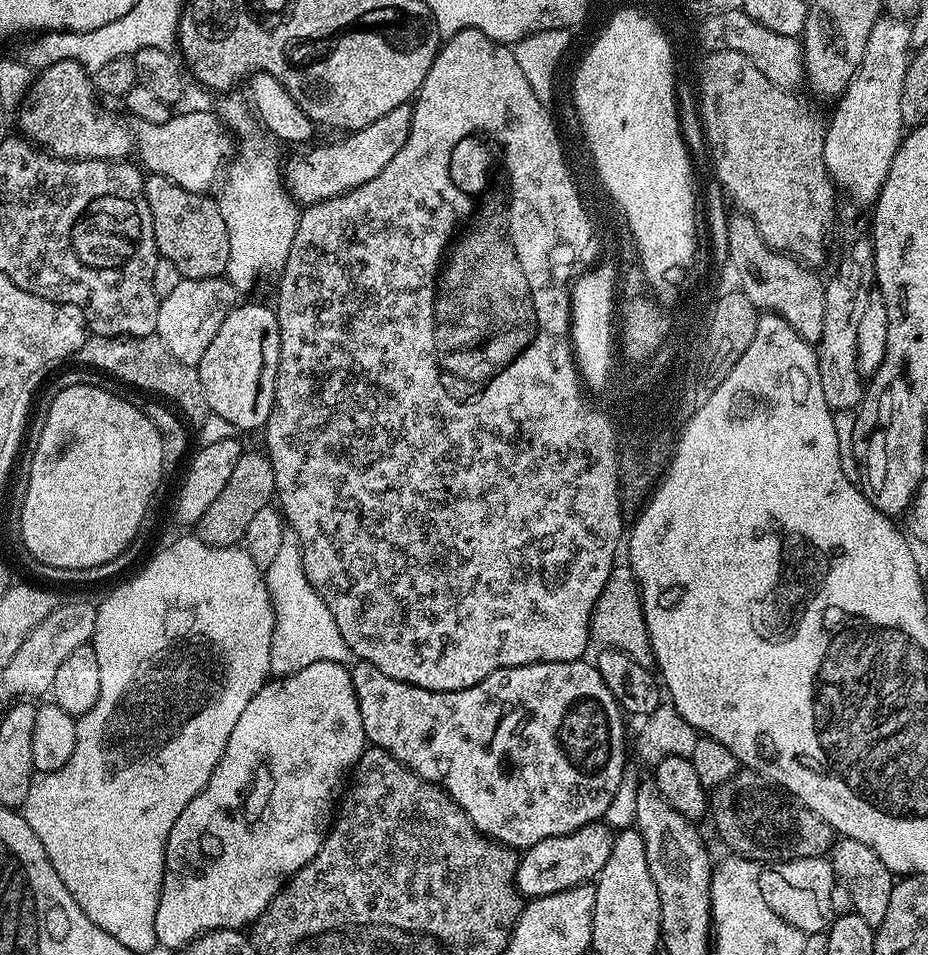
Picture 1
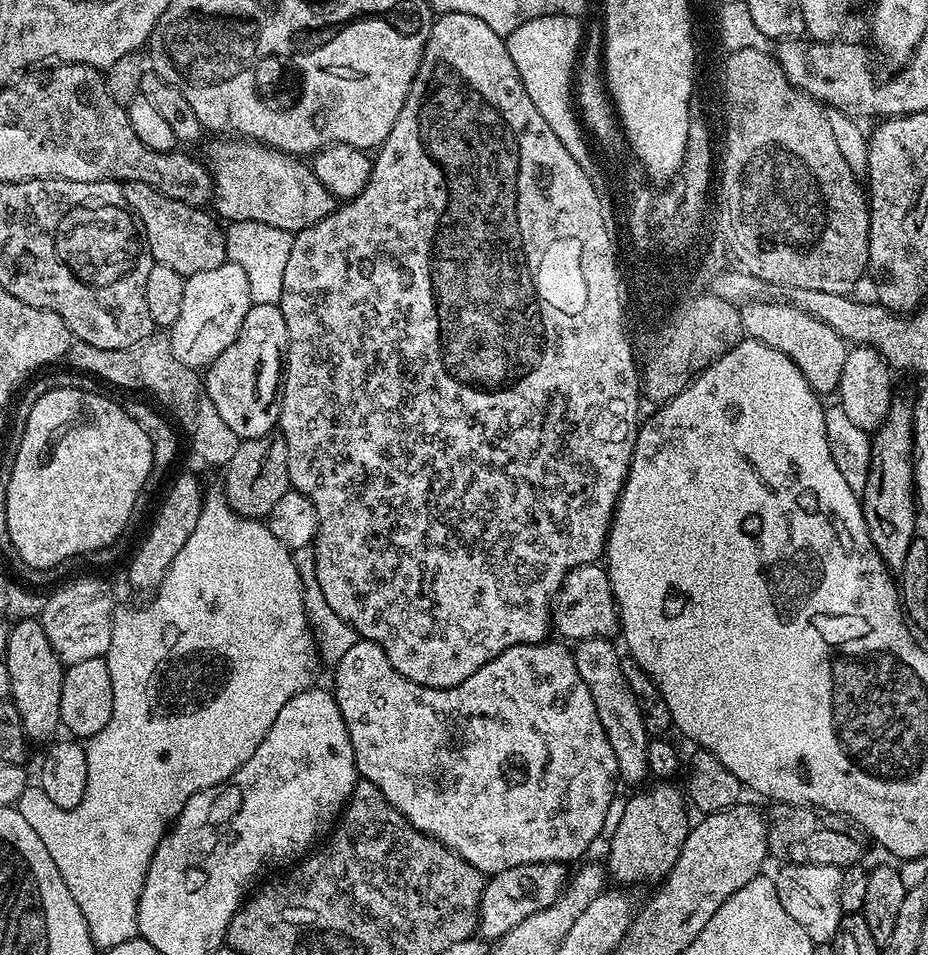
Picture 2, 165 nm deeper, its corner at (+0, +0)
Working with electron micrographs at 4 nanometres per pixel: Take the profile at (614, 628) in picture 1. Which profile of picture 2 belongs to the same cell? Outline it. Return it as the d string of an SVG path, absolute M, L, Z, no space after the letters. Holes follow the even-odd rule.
M603 563L583 564L566 574L552 602L552 628L560 631L568 642L612 638L620 632L620 612L616 609L614 590Z

